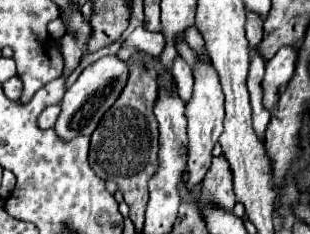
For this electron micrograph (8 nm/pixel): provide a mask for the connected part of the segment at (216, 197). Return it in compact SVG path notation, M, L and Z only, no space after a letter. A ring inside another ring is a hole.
M223 157L213 159L213 163L207 171L207 177L203 179L201 193L199 193L199 205L203 205L203 203L211 203L225 211L231 211L235 205L231 169Z

